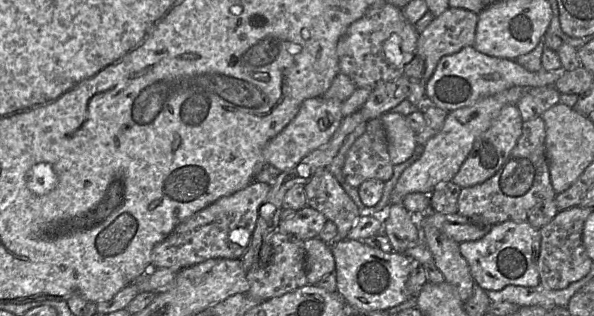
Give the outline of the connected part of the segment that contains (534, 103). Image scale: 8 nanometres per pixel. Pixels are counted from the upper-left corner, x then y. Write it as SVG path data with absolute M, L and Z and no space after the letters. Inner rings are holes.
M554 86L530 87L516 103L523 122L542 114L560 102L560 93Z

